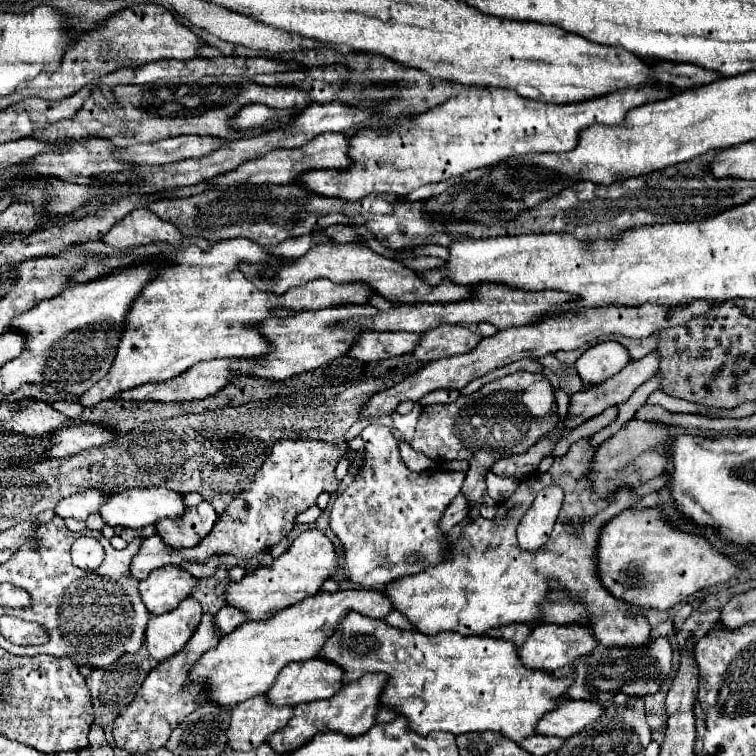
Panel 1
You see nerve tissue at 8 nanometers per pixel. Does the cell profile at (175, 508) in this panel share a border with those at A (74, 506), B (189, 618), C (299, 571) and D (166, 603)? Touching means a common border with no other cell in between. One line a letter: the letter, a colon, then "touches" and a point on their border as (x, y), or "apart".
A: touches (106, 502)
B: apart
C: apart
D: apart

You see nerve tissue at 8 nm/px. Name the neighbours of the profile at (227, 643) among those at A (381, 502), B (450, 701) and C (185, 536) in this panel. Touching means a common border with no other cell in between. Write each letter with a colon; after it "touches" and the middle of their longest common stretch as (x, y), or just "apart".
A: touches (370, 587)
B: touches (344, 619)
C: apart

